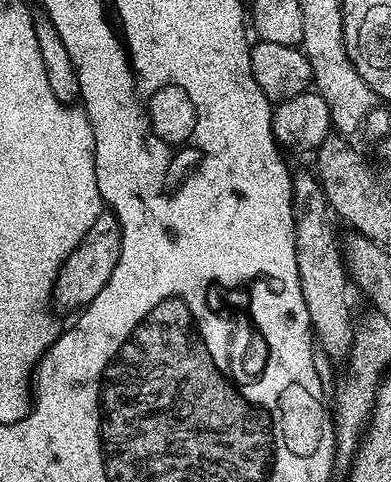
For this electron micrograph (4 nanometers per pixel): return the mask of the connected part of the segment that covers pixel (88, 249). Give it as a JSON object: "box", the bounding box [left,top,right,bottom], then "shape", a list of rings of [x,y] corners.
{"box":[51,209,122,312],"shape":[[[102,209],[94,219],[94,224],[78,241],[78,245],[66,257],[66,261],[60,266],[60,273],[56,277],[56,284],[52,286],[51,302],[56,303],[66,310],[75,312],[83,309],[102,293],[106,281],[114,273],[118,265],[118,257],[122,249],[121,225],[117,217],[110,209]]]}

